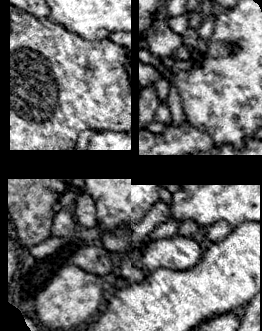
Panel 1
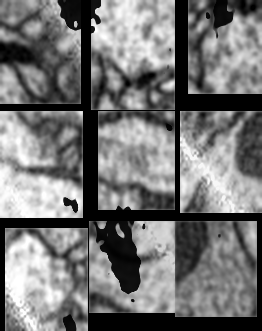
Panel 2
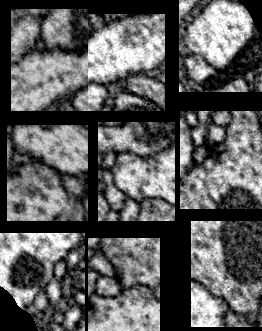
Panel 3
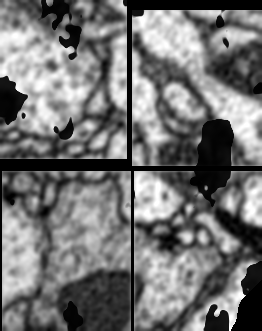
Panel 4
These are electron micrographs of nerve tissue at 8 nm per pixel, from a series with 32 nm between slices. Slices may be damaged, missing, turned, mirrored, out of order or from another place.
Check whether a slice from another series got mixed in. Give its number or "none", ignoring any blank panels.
none

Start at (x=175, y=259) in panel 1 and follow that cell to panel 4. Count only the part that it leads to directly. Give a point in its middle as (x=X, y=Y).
(x=183, y=104)

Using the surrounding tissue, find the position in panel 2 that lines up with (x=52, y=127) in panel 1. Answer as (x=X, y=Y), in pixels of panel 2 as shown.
(x=249, y=184)

